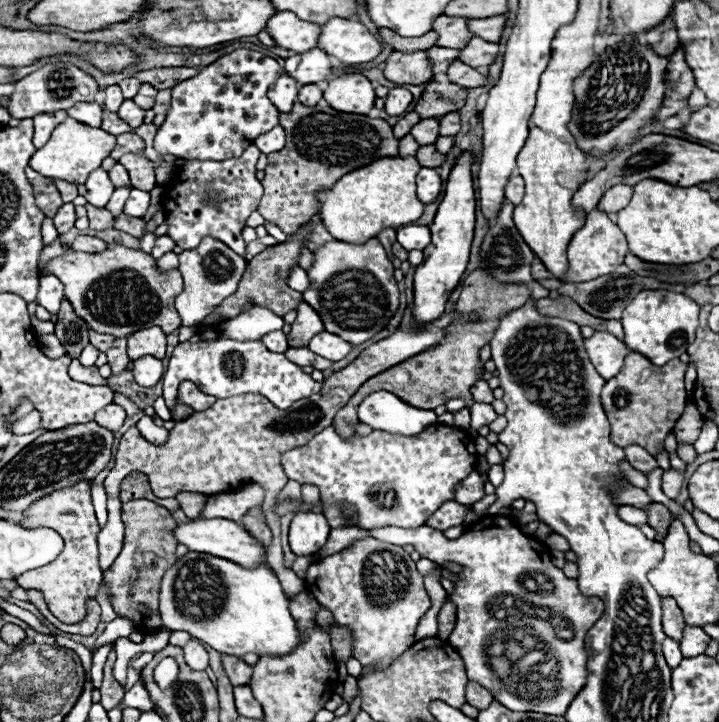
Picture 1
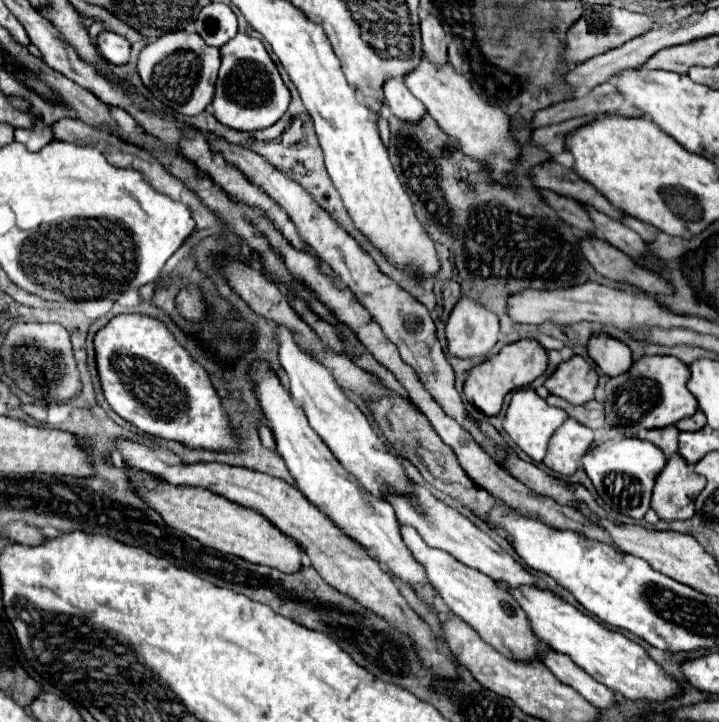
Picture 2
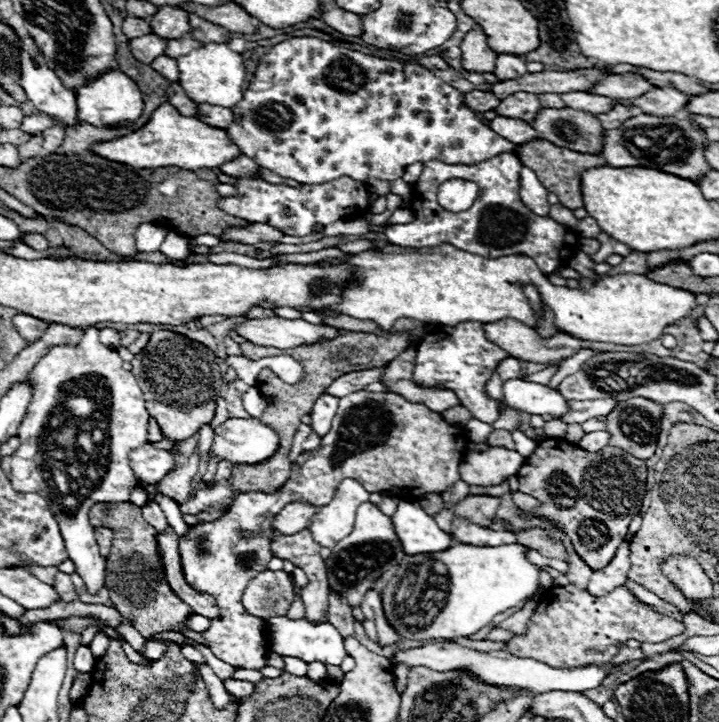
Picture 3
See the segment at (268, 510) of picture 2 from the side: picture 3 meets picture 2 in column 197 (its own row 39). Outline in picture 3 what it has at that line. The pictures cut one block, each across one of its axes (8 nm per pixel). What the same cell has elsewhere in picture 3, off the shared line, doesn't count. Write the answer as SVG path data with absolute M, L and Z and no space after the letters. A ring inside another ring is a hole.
M470 30L464 36L460 50L462 50L460 64L464 70L468 70L468 72L494 72L498 54L488 46L482 30Z

